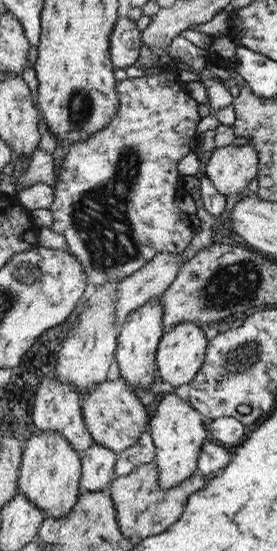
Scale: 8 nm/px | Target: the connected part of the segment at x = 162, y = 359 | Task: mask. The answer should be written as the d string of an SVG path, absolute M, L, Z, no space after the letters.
M194 322L179 323L163 336L162 343L159 344L157 363L159 365L160 376L174 388L189 384L201 370L203 360L206 360L205 348L207 348L205 330L199 330Z

